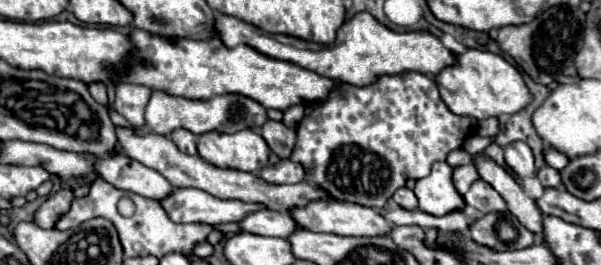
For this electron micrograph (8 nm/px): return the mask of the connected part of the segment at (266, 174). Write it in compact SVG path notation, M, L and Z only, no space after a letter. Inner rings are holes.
M280 160L278 164L258 170L256 176L268 184L298 184L306 178L306 170L292 160Z

